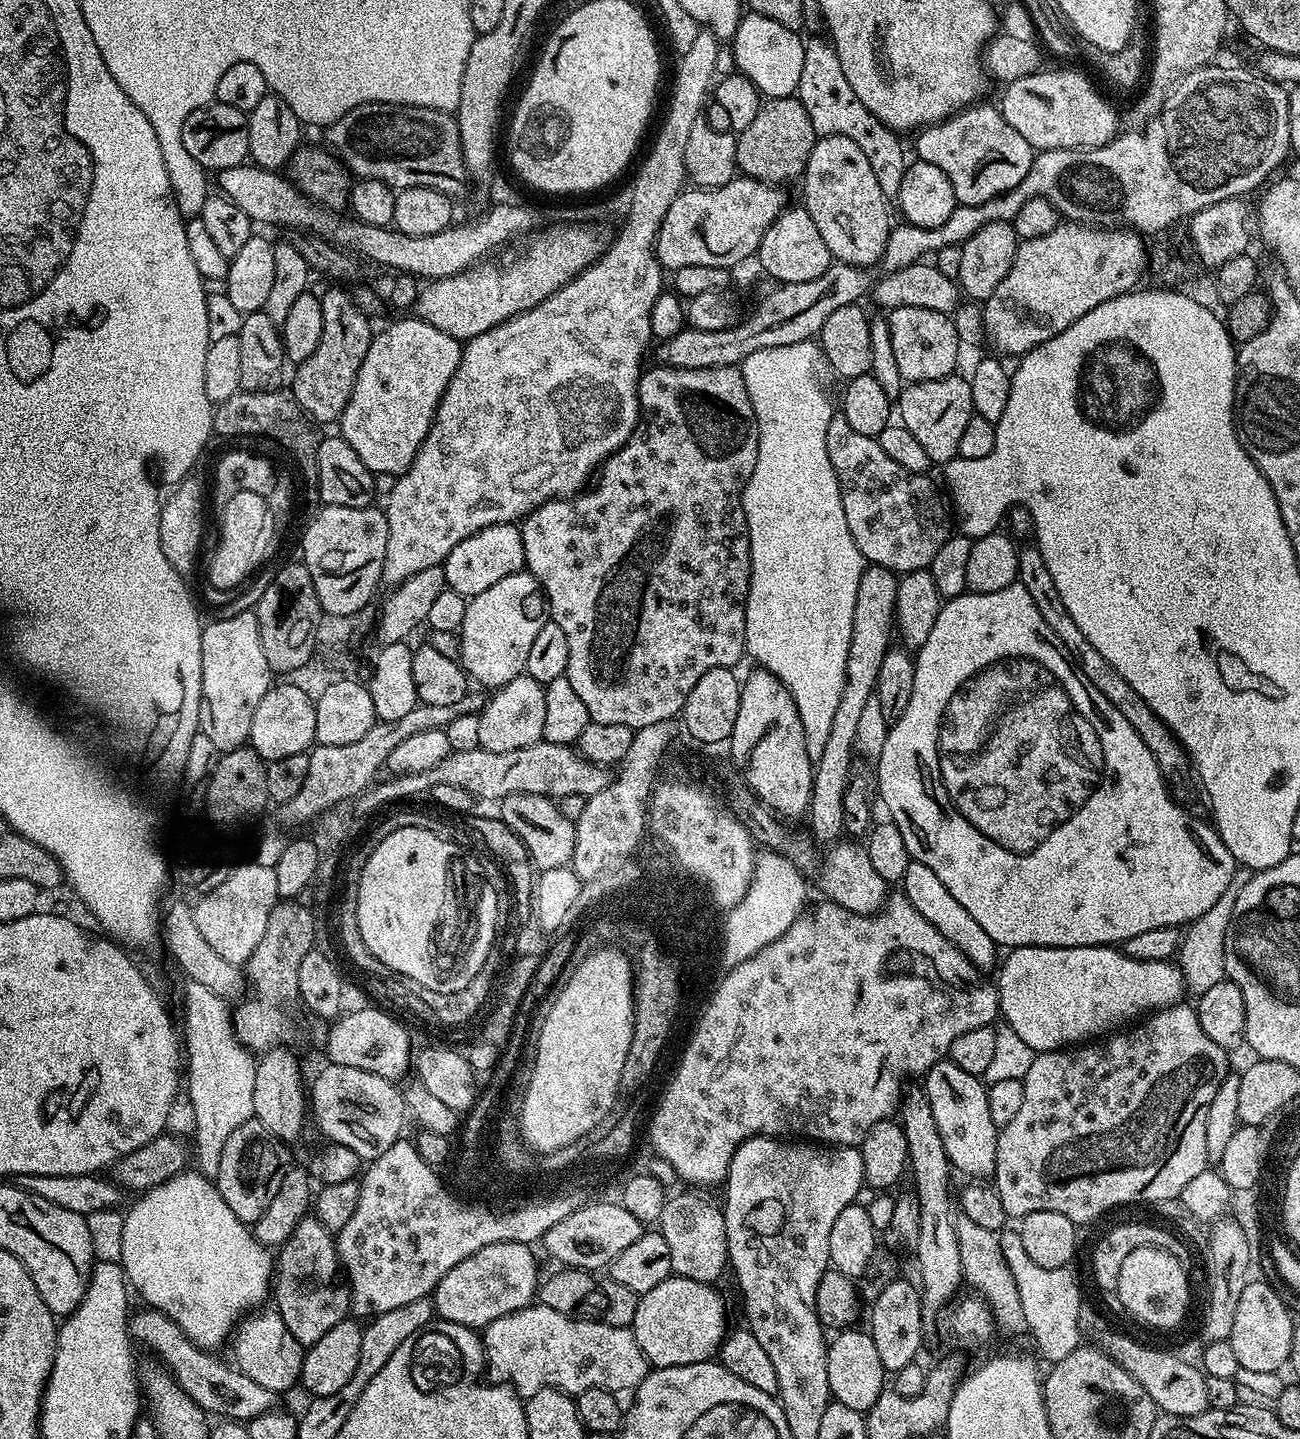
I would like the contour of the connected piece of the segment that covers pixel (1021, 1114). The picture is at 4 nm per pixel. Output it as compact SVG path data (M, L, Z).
M1177 1002L1151 1013L1149 1020L1152 1021L1149 1024L1137 1023L1132 1026L1137 1028L1129 1027L1127 1030L1117 1031L1100 1042L1105 1044L1092 1042L1087 1046L1072 1046L1067 1050L1033 1055L1030 1070L1026 1070L1023 1078L1022 1106L1010 1123L999 1129L996 1137L994 1187L1008 1218L1023 1218L1038 1210L1050 1210L1054 1214L1066 1214L1066 1218L1073 1220L1077 1226L1084 1226L1091 1220L1098 1219L1103 1212L1110 1211L1115 1204L1156 1204L1159 1200L1175 1201L1186 1182L1205 1172L1209 1167L1206 1154L1206 1110L1214 1099L1218 1086L1230 1074L1229 1053L1202 1031L1195 1007L1191 1003L1184 1003Z

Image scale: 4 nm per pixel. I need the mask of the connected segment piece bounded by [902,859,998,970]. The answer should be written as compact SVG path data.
M909 859L902 887L902 895L912 903L914 910L918 910L918 914L922 914L922 918L926 918L926 922L930 922L930 926L934 926L934 930L942 934L942 938L946 938L959 952L966 954L975 968L989 970L988 968L997 967L998 946L992 941L992 933L982 930L982 926L974 922L970 910L966 910L966 906L962 906L962 902L958 902L958 898L954 898L954 894L950 894L946 886L942 886L942 878L938 878L938 874L930 870L930 866Z

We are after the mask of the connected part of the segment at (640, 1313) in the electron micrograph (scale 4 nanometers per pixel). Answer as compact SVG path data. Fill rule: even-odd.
M673 1274L658 1282L654 1290L642 1293L631 1330L653 1369L697 1364L703 1360L712 1360L719 1353L720 1343L730 1331L730 1323L728 1324L728 1312L724 1309L724 1300L714 1289L712 1284L694 1282L694 1278L682 1278Z

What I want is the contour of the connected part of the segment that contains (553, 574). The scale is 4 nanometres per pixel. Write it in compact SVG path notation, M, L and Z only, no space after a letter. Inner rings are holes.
M736 366L655 367L649 367L640 373L640 420L632 431L631 438L600 465L594 483L573 495L548 500L529 512L519 525L527 571L532 573L544 592L547 615L558 626L562 626L566 633L566 642L570 645L570 662L566 675L570 686L574 686L578 698L582 698L586 705L589 721L606 726L626 726L633 730L651 726L653 722L676 720L684 711L684 703L686 698L690 698L690 690L694 690L694 682L698 682L698 678L702 678L706 670L735 669L736 663L745 659L748 583L752 577L748 523L744 517L744 488L758 462L758 422L754 406L750 402L750 394L746 394L740 369Z

